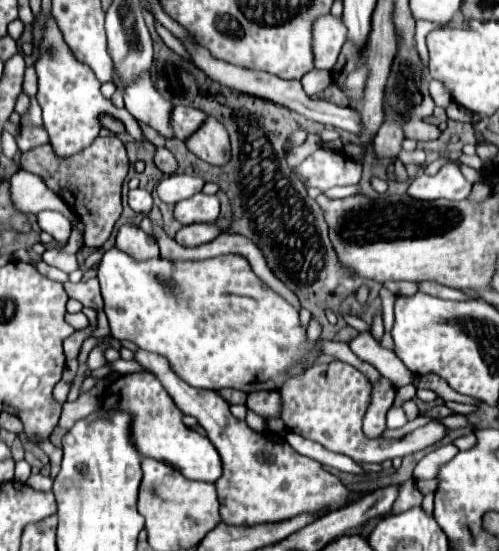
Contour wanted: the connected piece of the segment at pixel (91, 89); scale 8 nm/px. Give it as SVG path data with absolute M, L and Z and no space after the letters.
M48 16L46 24L44 24L44 36L38 46L36 74L38 74L36 98L42 106L44 126L46 126L46 132L50 134L50 144L54 146L56 154L70 156L70 154L76 154L76 152L84 150L86 146L90 146L102 128L100 116L104 116L104 114L110 114L110 116L116 116L118 120L122 120L126 124L128 134L132 134L132 138L136 138L138 142L144 140L142 130L140 130L138 122L134 120L134 116L126 108L118 110L108 98L104 98L100 92L102 84L96 80L92 68L88 68L88 64L78 62L72 56L72 50L64 42L64 34L60 32L54 16Z

